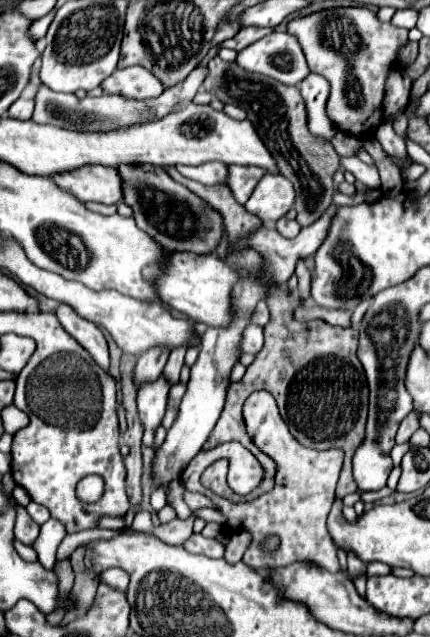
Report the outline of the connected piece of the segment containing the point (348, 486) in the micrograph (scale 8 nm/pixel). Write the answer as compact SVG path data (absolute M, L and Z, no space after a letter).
M272 286L266 298L266 304L270 308L270 322L264 326L264 346L256 354L254 362L246 368L246 374L240 382L228 386L226 404L220 414L220 420L216 428L212 430L212 436L204 444L204 448L214 448L224 442L240 442L262 464L266 470L266 480L250 496L238 496L230 492L226 484L228 474L228 460L216 460L210 464L202 474L202 484L210 488L214 494L220 494L228 498L230 502L252 502L260 494L266 494L274 486L276 476L276 464L266 454L261 452L248 438L244 420L242 420L242 404L254 390L268 390L280 408L280 414L284 422L288 424L290 432L302 446L328 450L328 448L340 448L344 450L344 466L340 472L340 480L336 486L336 498L344 498L352 492L356 492L356 484L352 480L352 454L358 448L358 442L362 442L364 426L366 426L366 412L368 412L368 384L364 368L356 356L358 346L358 330L356 328L340 328L332 326L324 320L310 320L310 322L298 322L294 318L296 306L302 306L304 302L300 296L292 294L286 286Z

